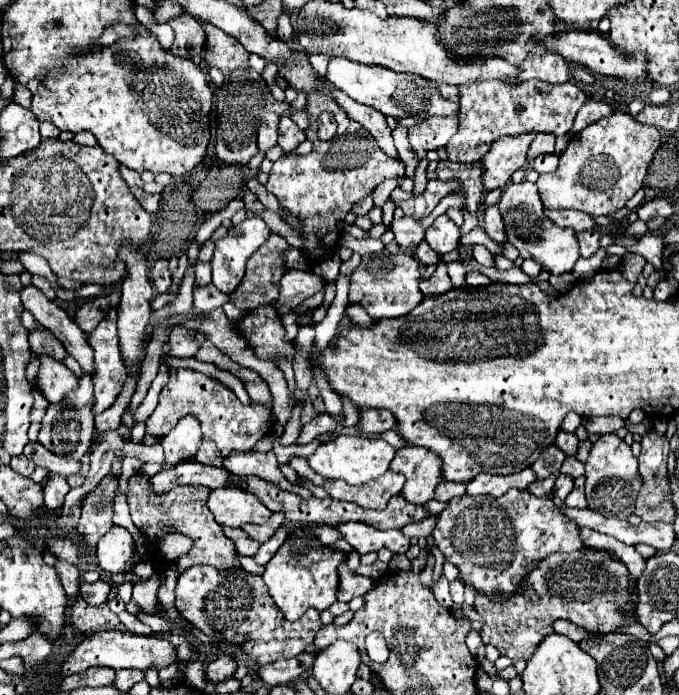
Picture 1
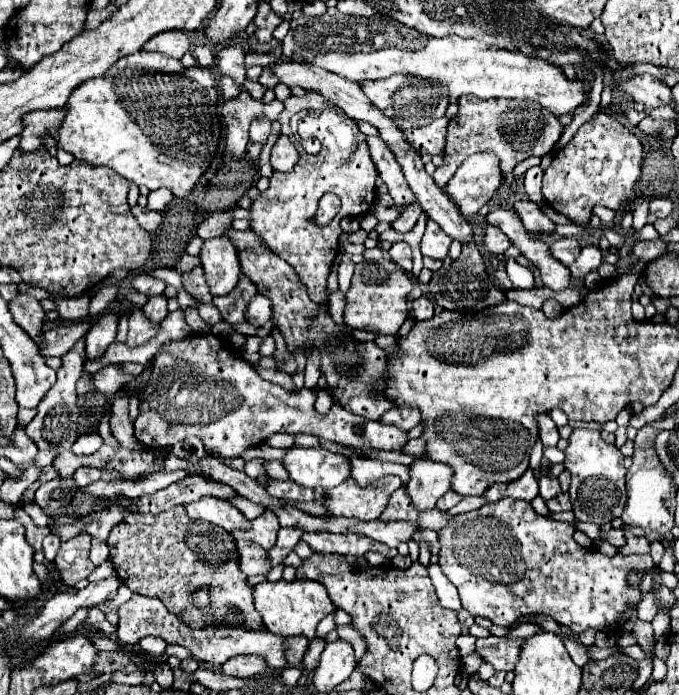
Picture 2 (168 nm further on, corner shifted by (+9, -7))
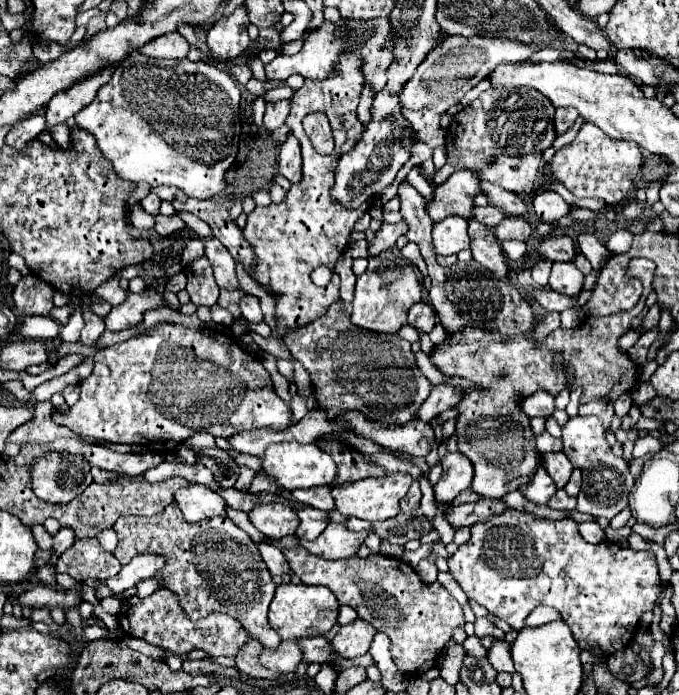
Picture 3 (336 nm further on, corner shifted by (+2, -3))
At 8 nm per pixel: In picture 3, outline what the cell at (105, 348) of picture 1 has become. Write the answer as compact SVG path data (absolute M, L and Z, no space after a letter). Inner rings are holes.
M148 285L142 293L128 293L126 301L118 307L112 307L112 311L106 315L106 329L110 331L122 331L138 325L146 311L164 307L164 295L154 289L154 285Z

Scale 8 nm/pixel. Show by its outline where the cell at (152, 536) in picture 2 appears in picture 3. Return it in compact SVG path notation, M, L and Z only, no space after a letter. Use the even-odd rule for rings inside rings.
M173 502L152 517L130 515L118 519L112 529L118 535L114 557L122 565L128 565L128 561L140 553L158 553L168 559L158 579L180 597L180 605L192 621L214 611L230 613L230 617L240 621L248 635L258 639L266 649L276 649L280 645L280 637L268 627L266 619L268 605L276 591L272 575L250 535L236 527L228 517L188 523Z

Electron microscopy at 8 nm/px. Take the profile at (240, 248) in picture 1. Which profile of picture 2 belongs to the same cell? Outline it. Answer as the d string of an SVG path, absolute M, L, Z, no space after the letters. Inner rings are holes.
M227 235L207 239L199 257L211 295L225 295L237 285L241 273L239 253Z

